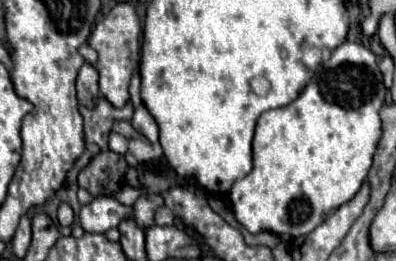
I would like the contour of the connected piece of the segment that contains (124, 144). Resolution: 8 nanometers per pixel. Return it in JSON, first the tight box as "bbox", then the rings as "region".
{"bbox":[109,132,128,154],"region":[[[112,132],[109,136],[109,148],[118,152],[118,154],[126,154],[128,152],[128,138],[124,138],[122,134]]]}

